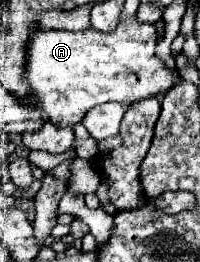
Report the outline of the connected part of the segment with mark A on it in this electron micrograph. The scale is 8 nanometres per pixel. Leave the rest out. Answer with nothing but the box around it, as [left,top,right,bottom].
[26,16,178,128]

